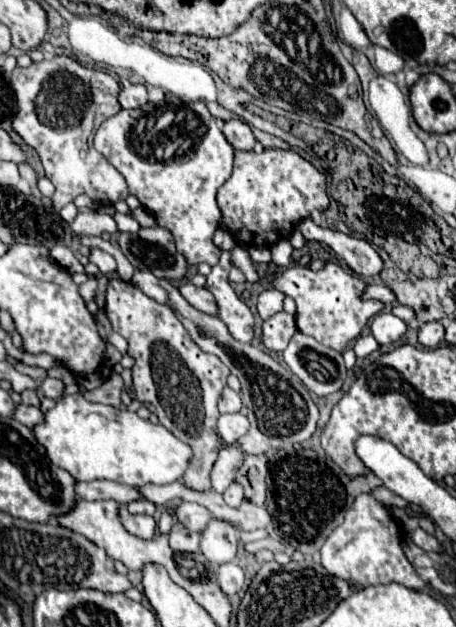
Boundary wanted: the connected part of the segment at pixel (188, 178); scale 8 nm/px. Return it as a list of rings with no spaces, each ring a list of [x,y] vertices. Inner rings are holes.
[[[191,102],[191,104],[179,104],[175,108],[175,118],[171,122],[171,126],[167,126],[165,130],[153,132],[153,138],[145,138],[145,134],[149,132],[141,132],[139,124],[143,120],[147,120],[149,116],[145,114],[145,110],[121,110],[119,114],[111,116],[109,120],[105,120],[99,130],[95,132],[95,148],[123,174],[129,192],[147,208],[153,212],[153,216],[157,218],[157,224],[167,228],[177,242],[177,251],[187,256],[189,264],[199,264],[205,262],[209,266],[215,266],[219,262],[219,254],[221,250],[213,244],[213,232],[219,228],[221,224],[221,210],[217,206],[217,190],[219,186],[231,176],[233,170],[233,146],[227,142],[227,138],[223,136],[217,118],[213,118],[205,106],[205,102]],[[173,140],[179,140],[179,148],[175,152],[173,158],[165,158],[165,146]]]

